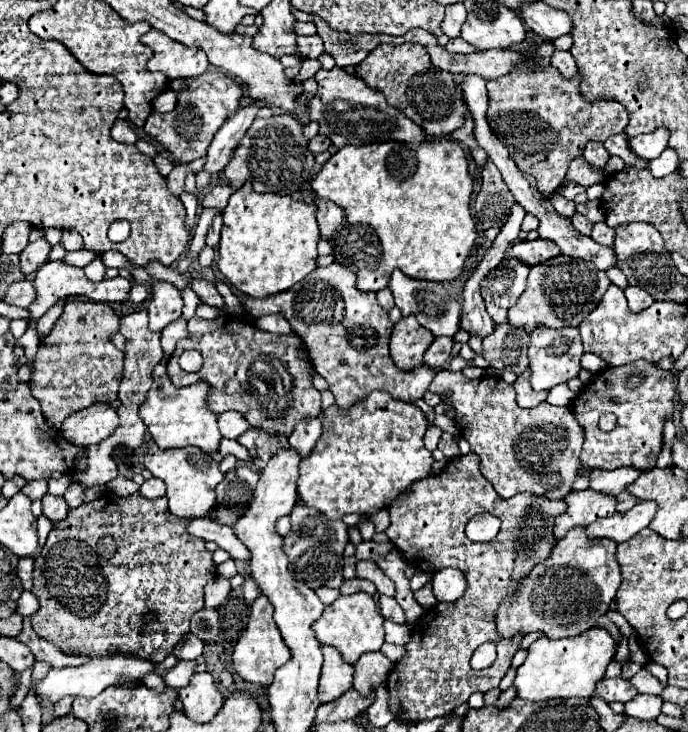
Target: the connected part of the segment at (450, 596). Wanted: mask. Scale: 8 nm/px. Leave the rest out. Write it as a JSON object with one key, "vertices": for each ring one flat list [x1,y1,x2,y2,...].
{"vertices":[[452,567,436,571,432,577,432,585,434,585,434,595,438,601,456,601,466,591,464,573]]}

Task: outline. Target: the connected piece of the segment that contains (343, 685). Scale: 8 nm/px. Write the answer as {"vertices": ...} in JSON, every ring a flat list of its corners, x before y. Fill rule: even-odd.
{"vertices":[[322,645,324,665,318,685,318,699,320,703,330,703,332,699,338,699,342,693,346,693,352,687,354,679,354,667,350,663,344,663,342,655,328,645]]}

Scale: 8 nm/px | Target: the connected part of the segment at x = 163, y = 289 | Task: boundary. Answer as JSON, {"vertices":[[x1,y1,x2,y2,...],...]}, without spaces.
{"vertices":[[154,281,152,283,152,299,148,301,148,329,150,331,164,331,166,325,176,321,182,311,182,297,180,291,166,283,166,281]]}

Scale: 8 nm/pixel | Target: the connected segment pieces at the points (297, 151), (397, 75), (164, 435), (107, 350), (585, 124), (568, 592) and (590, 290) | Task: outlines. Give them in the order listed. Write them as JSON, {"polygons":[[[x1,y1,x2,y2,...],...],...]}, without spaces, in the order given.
{"polygons":[[[274,115,270,119,254,119,252,127,246,131,246,137,242,141,242,147,236,147,230,163,224,169,226,181,234,187,240,189,246,181,252,183,252,189,258,193,276,193,276,195,292,195,308,179,308,173,314,167,314,155,308,151,308,141,302,135,302,125,292,117,292,115]],[[418,43,404,45,378,45,360,65,358,77,384,93,386,101,400,109,414,123,424,127,432,137,450,135,464,123,464,113,468,111,460,87,456,87,452,73,440,71,432,65,428,51]],[[158,363,152,371,152,387,146,393,144,403,140,405,140,417,148,427,148,433,156,441,160,449,172,449,172,447,186,447,196,445,206,453,218,451,218,443,222,439,216,419,218,415,208,411,208,383,200,381,190,387,174,387,174,383,164,373,166,367]],[[84,299,66,303,62,317,40,343,40,349,34,357,34,373,30,379,32,397,38,399,44,419,50,427,60,429,62,421,68,415,92,403,112,403,118,399,124,353,110,341,110,335,116,333,118,327,120,317,106,303]],[[518,67,510,75,488,81,486,87,488,87,488,101,490,101,486,115,494,135,502,143,506,143,508,151,512,151,512,159,518,165,518,169,524,173,530,173,538,181,538,191,544,197,550,197,562,185,570,161,584,151,588,141,604,143,610,135,624,133,628,125,628,113,620,103,602,101,602,99,588,103,580,95,580,75,576,75,574,79,562,79,554,67,546,67,534,73]],[[576,527,574,531,568,531,568,535,558,541,552,555,544,563,538,563,518,589,500,603,496,611,498,635,504,639,532,631,540,631,548,639,580,635,596,627,598,619,606,615,620,581,622,575,616,563,616,543,610,539,590,541,586,529]],[[568,255,552,257,530,269,526,291,520,295,516,305,508,311,508,323,524,331,532,331,538,325,560,329,560,327,578,327,594,307,600,303,600,297,608,289,610,279,594,263,572,259]]]}

